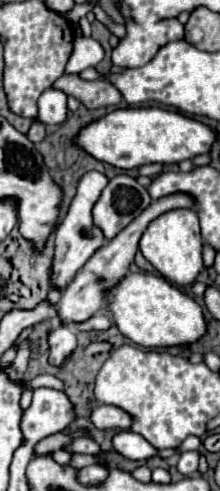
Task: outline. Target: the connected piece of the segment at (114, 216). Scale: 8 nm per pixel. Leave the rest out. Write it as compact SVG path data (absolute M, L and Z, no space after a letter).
M116 175L94 205L94 223L104 231L106 239L112 239L130 225L150 201L148 191L134 177Z

